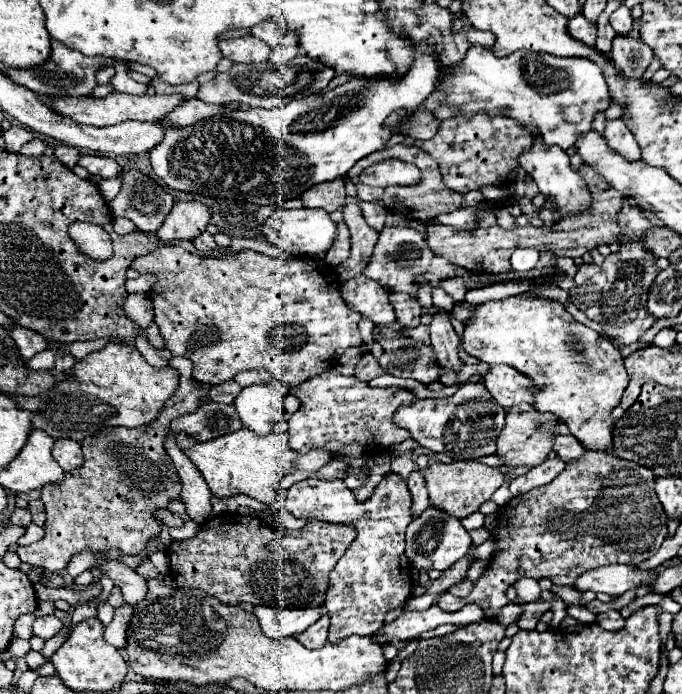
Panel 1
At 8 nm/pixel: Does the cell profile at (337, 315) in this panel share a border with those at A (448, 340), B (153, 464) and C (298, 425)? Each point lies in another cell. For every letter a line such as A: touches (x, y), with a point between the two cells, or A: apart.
A: apart
B: touches (192, 369)
C: touches (312, 377)

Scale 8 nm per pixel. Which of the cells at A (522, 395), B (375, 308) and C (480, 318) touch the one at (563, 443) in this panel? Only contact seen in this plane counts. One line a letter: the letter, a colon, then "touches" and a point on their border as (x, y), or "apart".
A: apart
B: apart
C: touches (574, 435)

